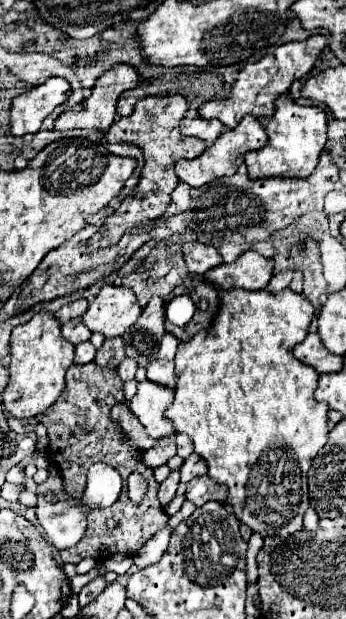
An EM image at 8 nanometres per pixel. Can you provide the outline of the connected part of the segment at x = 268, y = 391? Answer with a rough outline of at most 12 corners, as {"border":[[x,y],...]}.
{"border":[[220,292],[166,418],[262,538],[308,510],[328,438],[294,358],[312,304]]}

